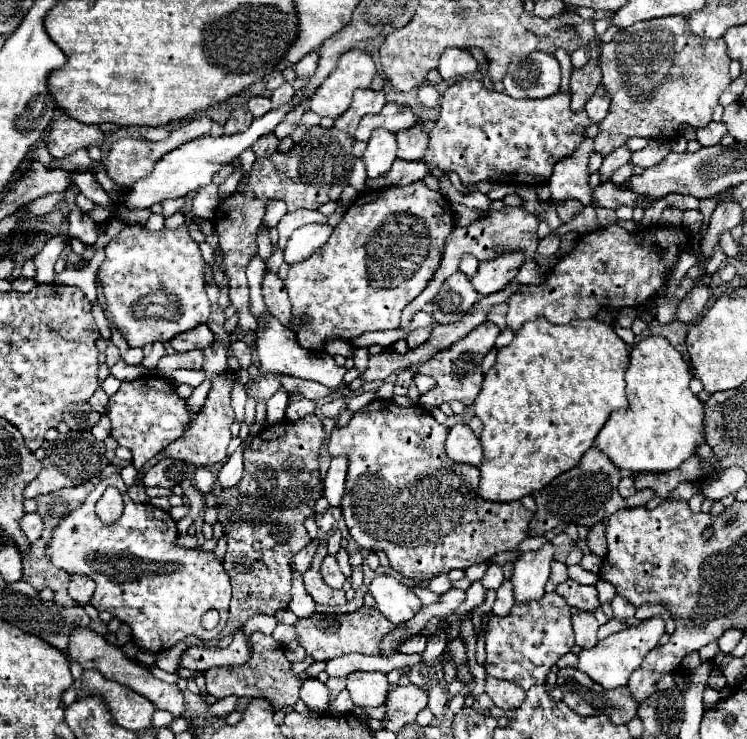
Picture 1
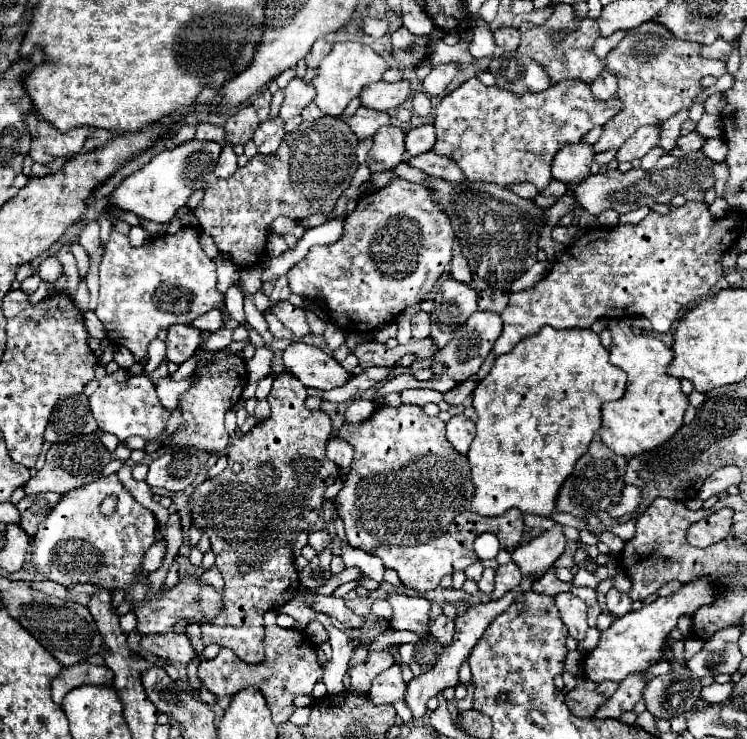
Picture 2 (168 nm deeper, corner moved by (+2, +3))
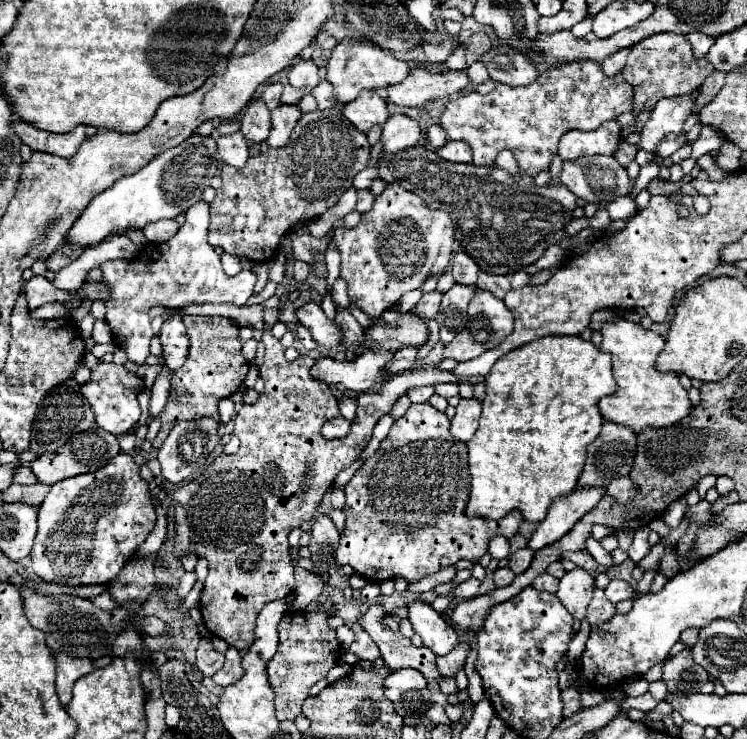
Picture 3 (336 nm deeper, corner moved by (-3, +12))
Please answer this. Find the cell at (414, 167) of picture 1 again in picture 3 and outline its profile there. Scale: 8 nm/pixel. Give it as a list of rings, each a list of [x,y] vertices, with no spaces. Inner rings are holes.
[[[447,142],[437,154],[449,162],[471,162],[471,148],[465,142]]]

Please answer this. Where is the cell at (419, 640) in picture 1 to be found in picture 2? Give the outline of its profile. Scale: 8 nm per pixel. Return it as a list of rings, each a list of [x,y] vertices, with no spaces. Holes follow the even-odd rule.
[[[394,663],[386,671],[382,671],[374,681],[368,691],[368,699],[374,705],[384,705],[384,703],[394,703],[404,697],[406,683],[402,679],[402,667],[400,663]]]

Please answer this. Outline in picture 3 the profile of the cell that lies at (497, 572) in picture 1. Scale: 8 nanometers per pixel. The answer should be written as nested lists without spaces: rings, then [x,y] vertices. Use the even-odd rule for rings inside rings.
[[[497,568],[495,576],[493,576],[495,586],[509,586],[513,582],[513,578],[515,578],[515,574],[509,568]]]

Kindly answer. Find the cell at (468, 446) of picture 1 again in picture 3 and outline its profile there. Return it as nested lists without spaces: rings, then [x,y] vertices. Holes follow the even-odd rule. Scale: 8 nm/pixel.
[[[475,398],[461,400],[457,406],[457,414],[451,420],[451,434],[455,438],[459,438],[461,442],[471,440],[471,436],[477,430],[479,416],[481,416],[481,402],[479,400],[475,400]]]

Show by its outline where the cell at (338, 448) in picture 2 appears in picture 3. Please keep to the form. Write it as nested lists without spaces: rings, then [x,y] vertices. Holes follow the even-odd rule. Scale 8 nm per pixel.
[[[337,416],[337,418],[325,420],[325,424],[321,426],[321,432],[325,438],[341,438],[349,432],[349,426],[351,426],[349,420],[345,420],[343,416]]]

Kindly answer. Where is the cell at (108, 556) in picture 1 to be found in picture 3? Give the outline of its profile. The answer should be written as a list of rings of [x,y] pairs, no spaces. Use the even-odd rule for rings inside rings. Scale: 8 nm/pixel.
[[[119,452],[105,468],[61,480],[51,486],[39,506],[39,530],[33,546],[33,572],[39,580],[61,586],[93,586],[109,584],[125,562],[135,554],[139,544],[155,526],[155,508],[151,504],[149,484],[141,480],[139,466],[131,454]]]

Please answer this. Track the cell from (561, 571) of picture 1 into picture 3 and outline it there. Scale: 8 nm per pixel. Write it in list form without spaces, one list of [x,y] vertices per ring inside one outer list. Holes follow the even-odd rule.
[[[539,574],[537,578],[535,578],[535,582],[533,582],[533,588],[537,588],[537,590],[545,590],[545,592],[551,592],[551,594],[555,594],[557,592],[557,586],[559,586],[559,580],[557,578],[553,578],[551,574]]]

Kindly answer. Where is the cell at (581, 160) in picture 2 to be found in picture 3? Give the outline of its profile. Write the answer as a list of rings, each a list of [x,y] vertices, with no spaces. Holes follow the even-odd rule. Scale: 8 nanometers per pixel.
[[[605,122],[597,130],[583,132],[583,130],[569,130],[563,134],[559,142],[559,156],[563,160],[575,160],[579,156],[613,156],[621,142],[621,128],[619,124]]]

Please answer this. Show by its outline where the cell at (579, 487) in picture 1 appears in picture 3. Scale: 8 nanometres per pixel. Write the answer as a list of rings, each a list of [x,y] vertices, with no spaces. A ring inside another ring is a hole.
[[[603,422],[601,434],[587,446],[587,462],[579,486],[607,486],[615,476],[629,476],[635,458],[635,432]]]

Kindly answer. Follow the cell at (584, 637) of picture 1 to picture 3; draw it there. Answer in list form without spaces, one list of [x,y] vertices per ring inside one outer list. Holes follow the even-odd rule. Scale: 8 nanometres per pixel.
[[[575,566],[575,570],[571,572],[565,572],[565,576],[559,582],[557,598],[577,620],[585,618],[585,610],[589,606],[589,600],[595,588],[593,582],[595,582],[593,576],[579,566]]]

